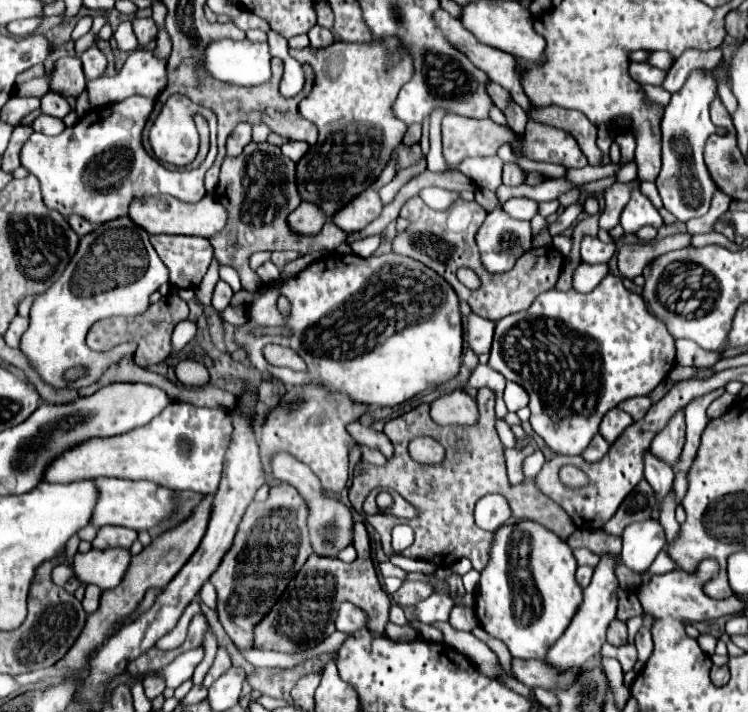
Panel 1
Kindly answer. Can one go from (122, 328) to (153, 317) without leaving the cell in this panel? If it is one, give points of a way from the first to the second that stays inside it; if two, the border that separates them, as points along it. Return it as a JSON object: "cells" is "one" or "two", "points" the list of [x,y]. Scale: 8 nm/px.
{"cells":"one","points":[[137,321]]}

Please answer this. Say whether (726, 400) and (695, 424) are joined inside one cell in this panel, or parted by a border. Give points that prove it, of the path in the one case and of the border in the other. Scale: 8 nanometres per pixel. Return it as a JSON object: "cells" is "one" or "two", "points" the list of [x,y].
{"cells":"two","points":[[709,419],[707,415],[708,408],[711,406],[711,403],[714,400],[716,400],[716,398],[719,398],[725,391]]}

